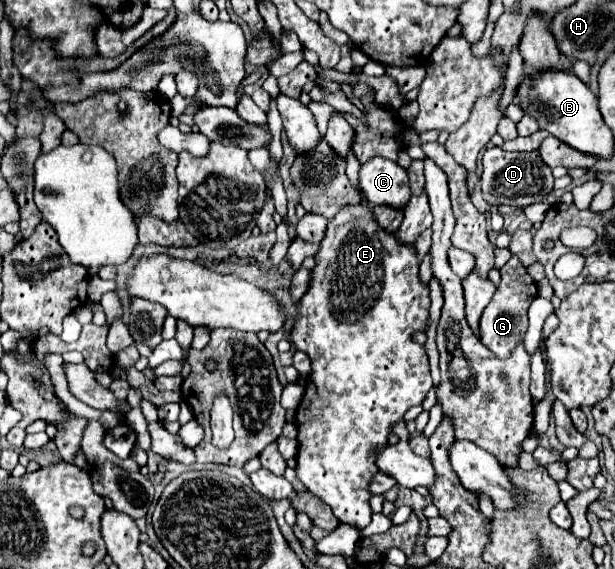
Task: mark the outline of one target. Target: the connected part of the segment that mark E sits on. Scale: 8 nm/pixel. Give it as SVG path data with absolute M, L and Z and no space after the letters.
M345 204L341 206L341 210L329 220L325 236L319 244L319 250L315 254L315 268L311 270L311 280L309 280L309 288L303 294L303 298L297 304L297 320L293 324L291 330L291 344L305 352L311 358L311 374L307 376L307 384L305 384L305 394L301 398L301 404L297 406L297 414L295 414L295 426L297 426L297 442L299 442L299 450L297 450L297 478L307 486L309 492L313 492L315 496L319 496L325 504L331 506L333 514L339 518L339 522L343 524L351 524L357 528L365 528L371 522L371 506L369 506L369 484L373 480L373 476L379 472L377 468L377 456L379 452L389 444L389 436L393 432L393 424L397 424L399 420L403 420L403 414L411 408L423 402L425 394L429 392L429 388L433 386L431 382L431 374L429 374L429 362L427 362L427 354L425 348L421 344L417 344L413 340L413 332L427 330L427 320L429 320L429 286L421 282L419 278L419 256L415 246L403 244L399 242L399 238L395 236L395 232L387 232L385 228L381 228L377 224L377 220L373 220L373 208L369 204Z

